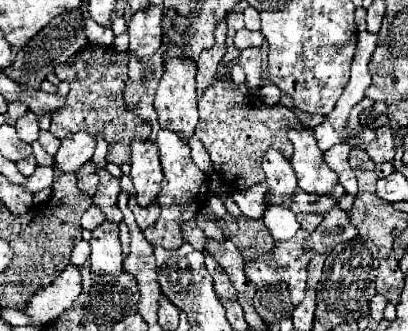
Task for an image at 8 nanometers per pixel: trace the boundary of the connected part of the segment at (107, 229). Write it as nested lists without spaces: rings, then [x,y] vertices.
[[[103,221],[101,227],[91,231],[91,267],[97,275],[119,275],[123,269],[119,227],[115,223]]]

